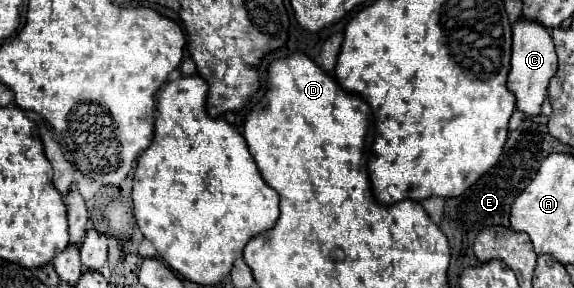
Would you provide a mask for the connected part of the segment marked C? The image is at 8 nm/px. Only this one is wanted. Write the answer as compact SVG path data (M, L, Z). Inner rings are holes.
M516 20L512 24L512 68L508 74L510 90L516 94L516 108L522 110L526 116L538 114L548 82L556 74L556 70L556 50L550 30L546 26L540 26L540 22L536 20Z

